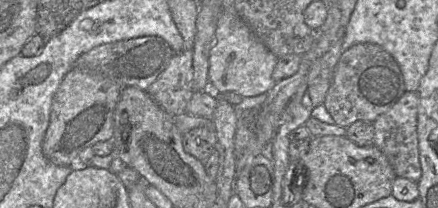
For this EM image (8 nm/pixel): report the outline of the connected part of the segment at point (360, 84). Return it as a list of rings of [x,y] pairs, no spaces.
[[[359,43],[342,52],[323,104],[334,123],[347,128],[358,120],[374,122],[405,91],[404,77],[394,57],[378,44]]]

